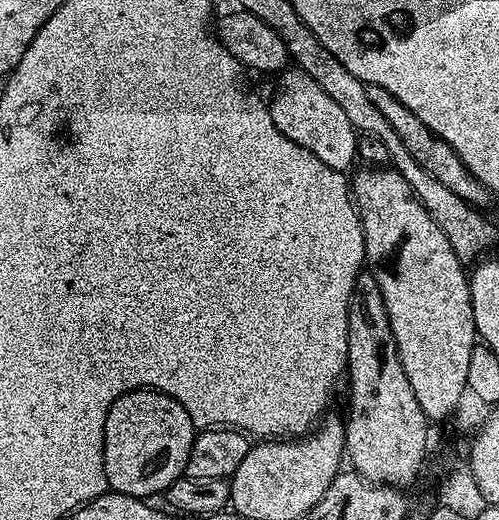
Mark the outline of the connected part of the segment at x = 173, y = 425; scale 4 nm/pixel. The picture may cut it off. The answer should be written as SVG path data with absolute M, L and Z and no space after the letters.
M154 387L122 393L109 407L109 415L105 419L103 458L108 486L116 493L140 499L151 499L154 493L166 494L167 488L187 472L189 451L195 442L196 432L193 419L189 419L189 411L185 411L185 407L167 393L160 393Z

